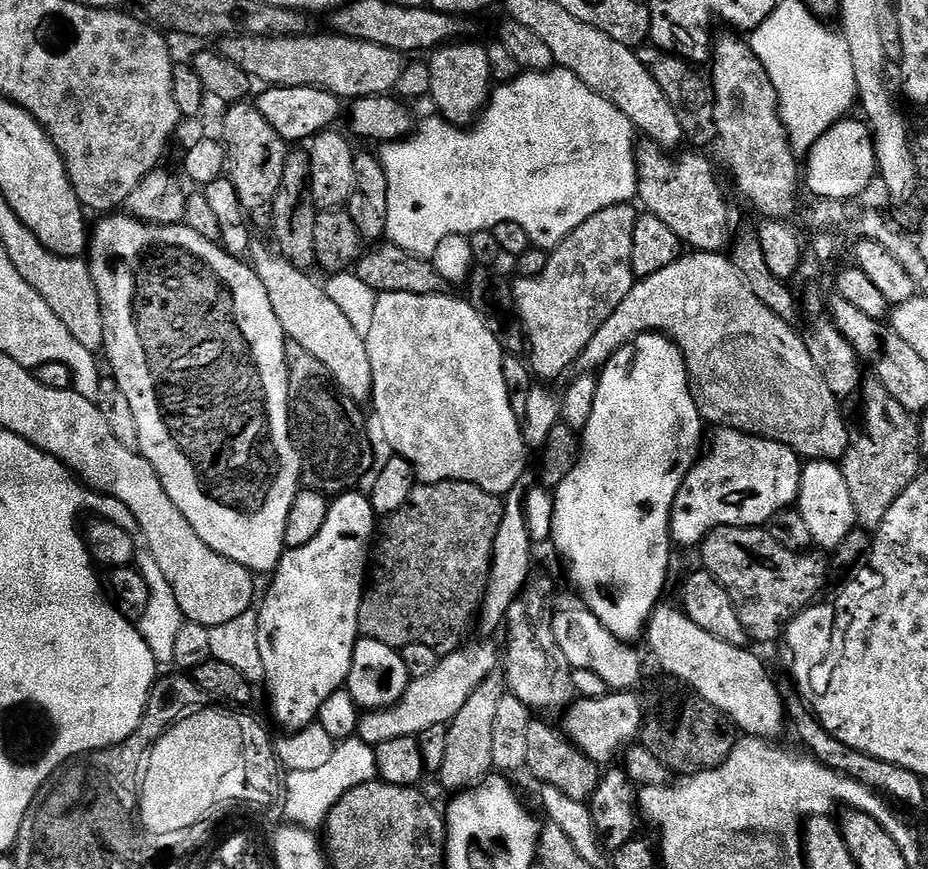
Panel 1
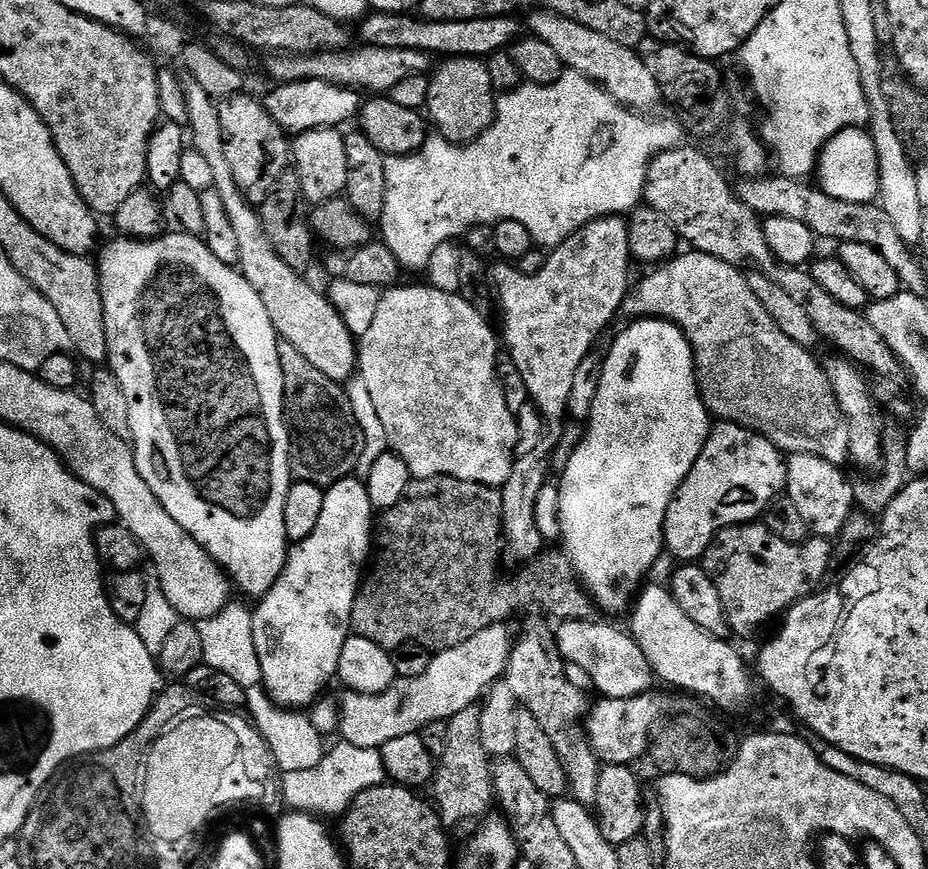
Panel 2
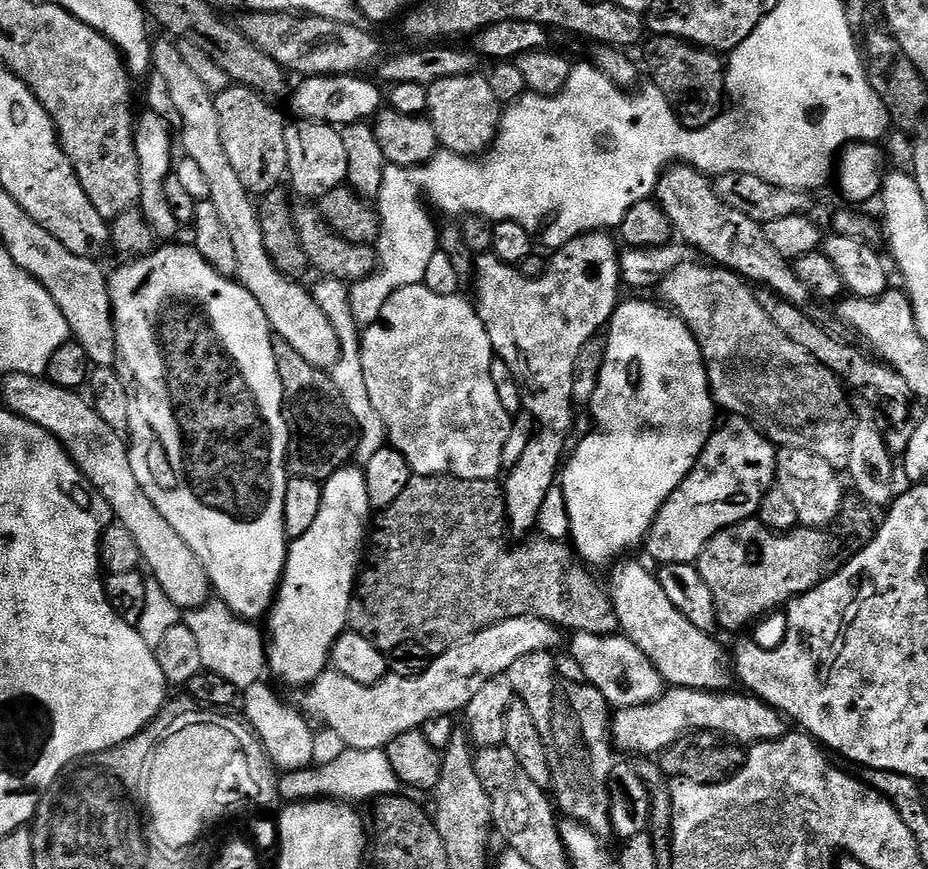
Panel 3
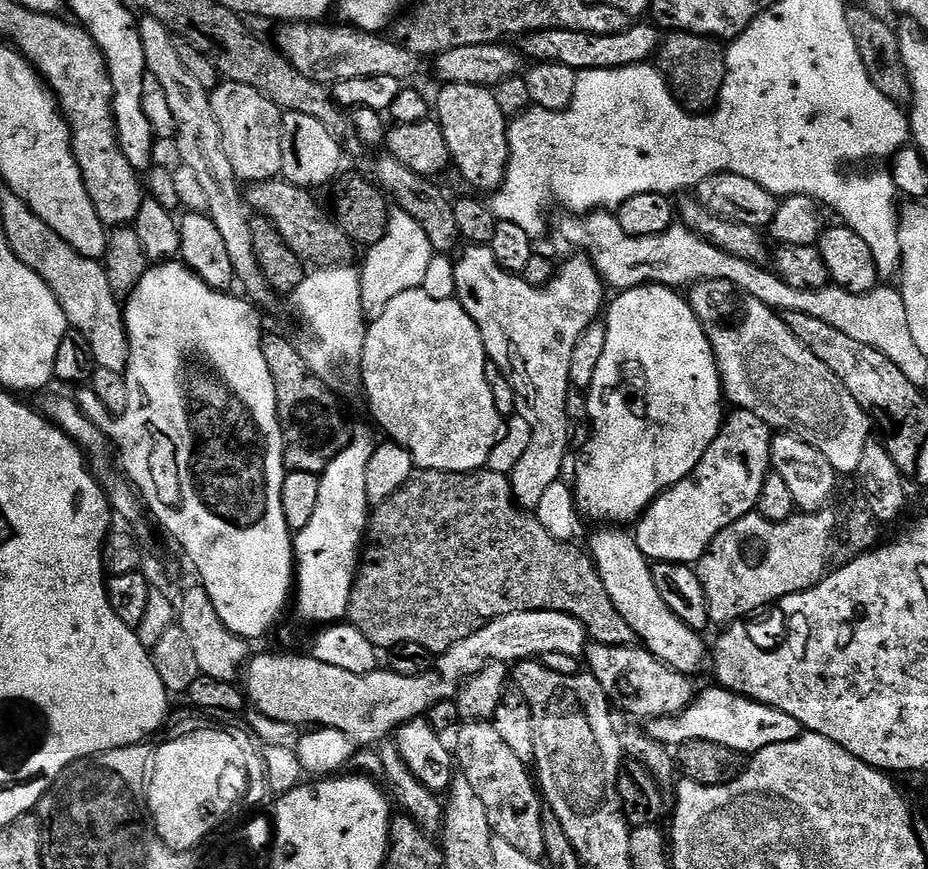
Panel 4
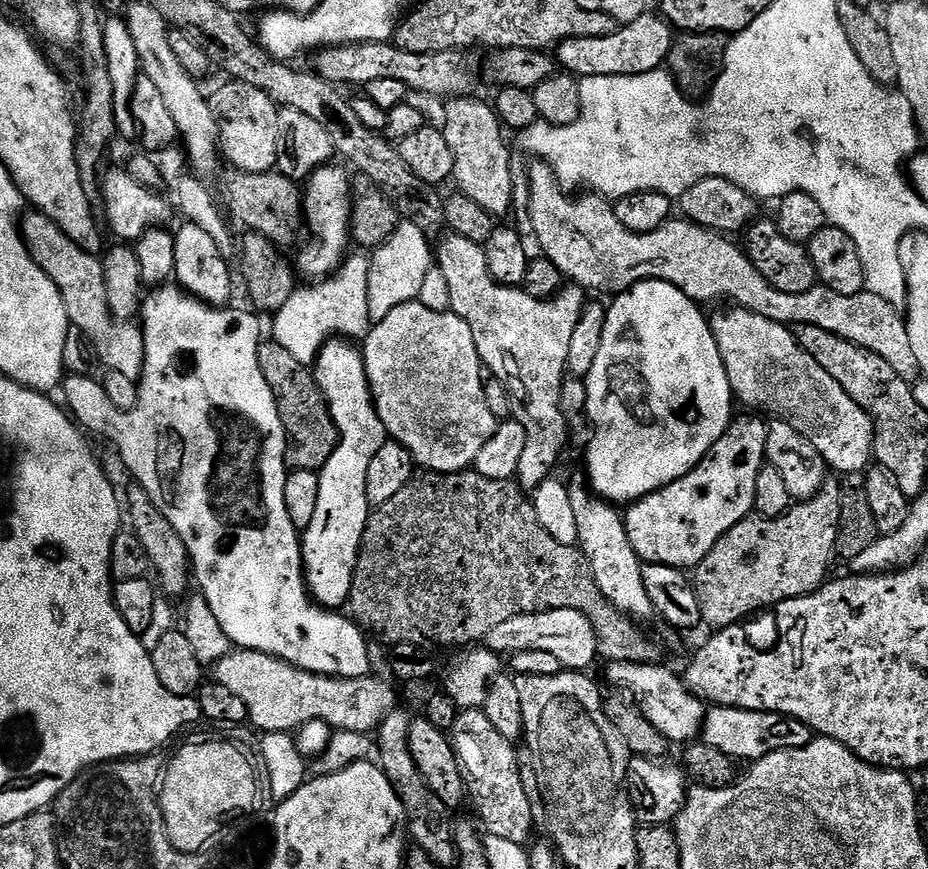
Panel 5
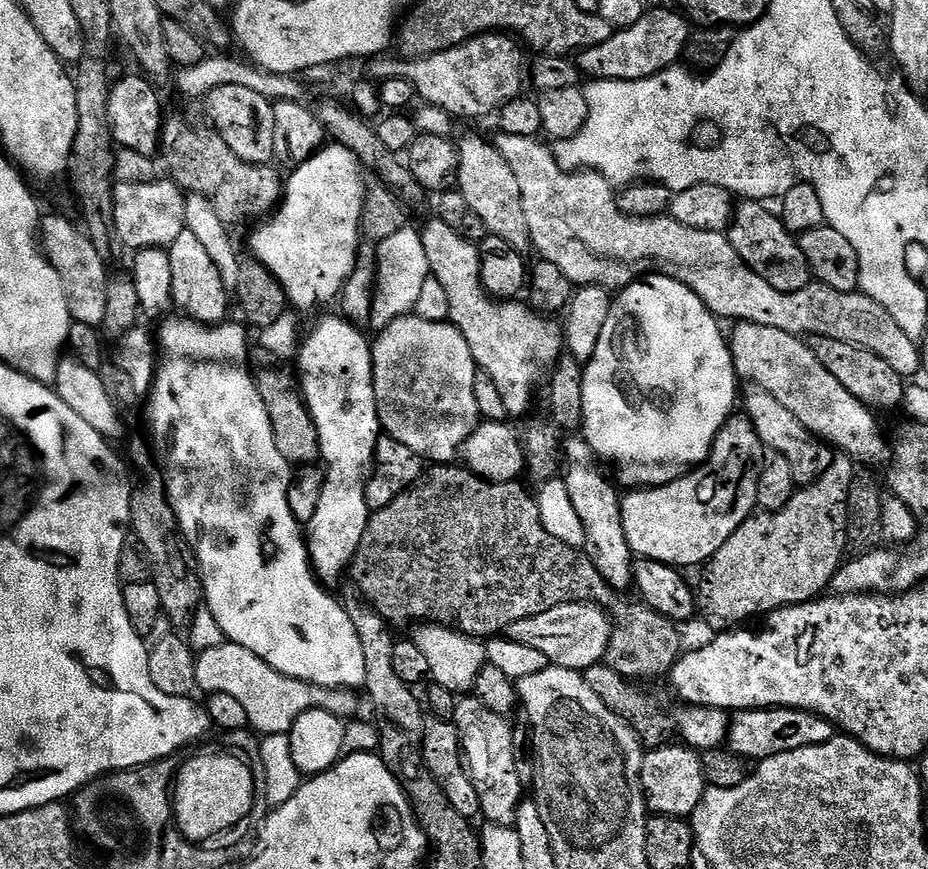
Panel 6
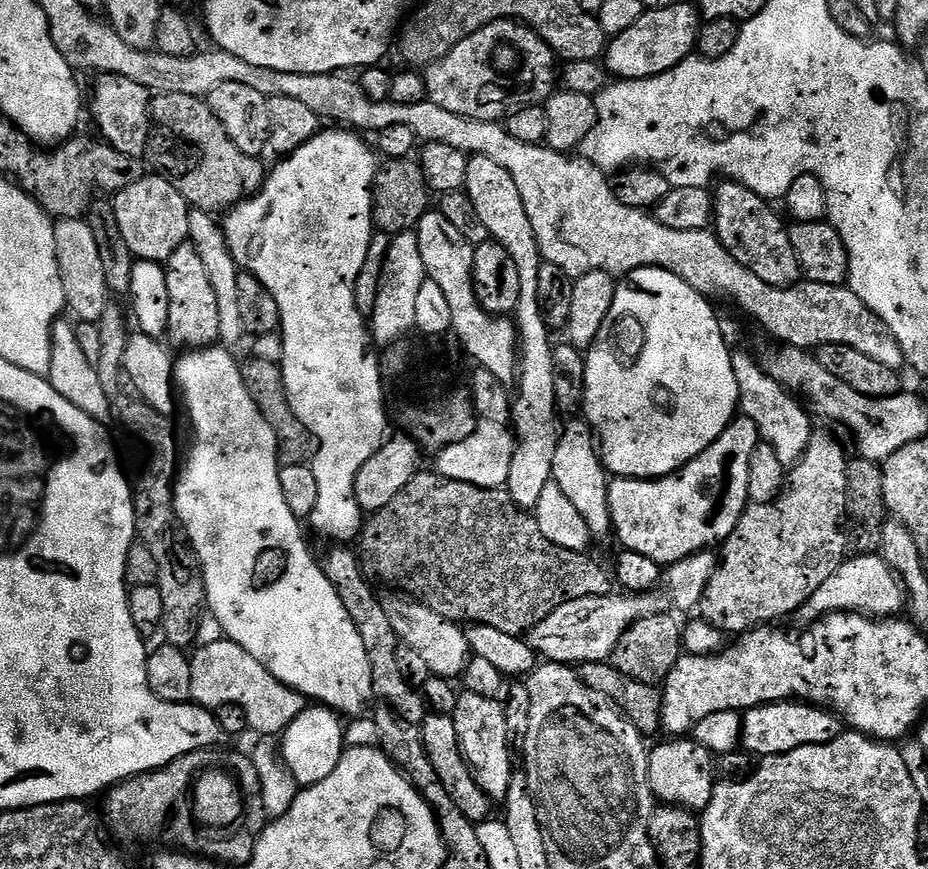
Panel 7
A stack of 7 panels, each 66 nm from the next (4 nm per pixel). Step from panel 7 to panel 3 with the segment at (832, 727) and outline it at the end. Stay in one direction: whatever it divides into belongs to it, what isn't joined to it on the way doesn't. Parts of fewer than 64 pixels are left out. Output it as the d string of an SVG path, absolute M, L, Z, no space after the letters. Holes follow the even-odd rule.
M669 687L653 704L615 709L610 720L612 743L624 752L634 752L638 758L652 758L666 751L689 732L717 732L735 740L741 746L751 746L782 738L786 720L775 708L757 696L731 696L728 690L703 692L697 688Z

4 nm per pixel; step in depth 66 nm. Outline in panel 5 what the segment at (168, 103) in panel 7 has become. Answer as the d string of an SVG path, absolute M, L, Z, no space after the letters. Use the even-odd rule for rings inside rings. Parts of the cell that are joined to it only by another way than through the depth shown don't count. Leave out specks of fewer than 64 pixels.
M228 170L220 184L220 192L218 188L218 196L233 225L241 224L241 229L261 232L267 240L271 240L277 246L290 243L295 238L296 231L299 228L301 231L301 189L297 181L291 180L281 172L273 170L262 174L250 174Z

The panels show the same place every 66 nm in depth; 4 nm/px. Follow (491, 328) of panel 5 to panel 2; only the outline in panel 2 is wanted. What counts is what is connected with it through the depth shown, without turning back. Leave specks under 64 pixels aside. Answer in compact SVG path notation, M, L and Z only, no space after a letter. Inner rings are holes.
M623 215L618 216L604 216L600 220L592 220L585 226L575 232L570 238L563 240L557 248L551 249L547 253L542 270L538 270L538 274L533 276L527 276L522 274L511 263L500 262L497 263L496 269L491 269L490 280L494 285L494 296L500 299L500 312L504 315L504 336L502 332L502 344L508 347L507 354L510 357L510 361L515 366L522 376L522 380L525 383L526 390L528 391L528 398L531 403L535 404L536 409L540 412L540 418L543 427L546 431L540 437L540 445L534 450L529 452L521 452L517 455L516 459L512 462L512 469L510 470L510 478L506 478L506 482L500 488L502 494L502 526L504 527L502 533L503 543L506 545L506 556L512 560L517 560L518 563L524 564L520 566L528 566L533 563L545 551L546 541L542 538L542 530L538 530L538 514L534 514L534 506L538 506L538 494L542 490L542 486L546 486L550 483L550 457L553 450L556 448L556 443L560 441L560 429L564 427L566 423L566 417L568 416L568 403L570 402L570 389L574 382L574 373L578 371L578 366L582 364L582 358L586 358L588 353L593 351L597 347L596 339L603 334L608 328L608 323L615 318L616 312L618 313L624 307L624 297L628 295L630 291L630 283L628 284L628 264L633 263L632 255L630 254L630 242L628 241L628 221Z

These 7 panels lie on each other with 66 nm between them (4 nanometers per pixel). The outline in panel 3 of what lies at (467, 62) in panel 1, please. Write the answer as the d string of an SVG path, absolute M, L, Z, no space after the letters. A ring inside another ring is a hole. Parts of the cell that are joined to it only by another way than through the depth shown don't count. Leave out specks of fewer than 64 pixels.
M473 74L458 78L442 78L427 85L428 111L434 130L440 139L440 148L459 156L479 157L487 153L496 141L496 132L500 128L502 105L494 98L490 90L487 75ZM481 75L481 76L480 76Z

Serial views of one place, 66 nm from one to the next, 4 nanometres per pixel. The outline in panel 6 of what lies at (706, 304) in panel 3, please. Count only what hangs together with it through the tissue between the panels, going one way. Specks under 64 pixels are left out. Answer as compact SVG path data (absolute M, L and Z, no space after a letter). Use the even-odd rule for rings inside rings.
M743 322L733 328L736 329L732 336L730 332L728 349L732 351L732 361L741 381L749 380L753 389L774 394L774 398L782 402L817 441L833 444L838 451L844 452L840 454L853 462L872 460L883 450L884 436L876 421L877 413L858 402L834 374L827 372L801 337L774 330L772 326Z

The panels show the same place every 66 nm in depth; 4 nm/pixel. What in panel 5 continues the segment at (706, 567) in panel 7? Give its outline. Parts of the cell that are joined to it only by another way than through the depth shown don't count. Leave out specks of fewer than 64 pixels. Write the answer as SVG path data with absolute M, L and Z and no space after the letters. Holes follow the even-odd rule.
M563 608L549 612L531 612L514 618L506 618L499 626L490 630L486 646L497 654L515 654L522 650L546 650L546 654L554 654L558 658L561 669L588 670L592 663L597 663L596 635L594 626L590 626L590 618L578 610Z

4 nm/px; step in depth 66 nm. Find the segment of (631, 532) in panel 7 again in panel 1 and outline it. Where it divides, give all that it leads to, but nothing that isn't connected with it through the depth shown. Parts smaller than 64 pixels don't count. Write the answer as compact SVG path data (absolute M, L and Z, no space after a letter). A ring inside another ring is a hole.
M722 428L715 433L717 436L713 438L712 445L703 449L702 455L693 464L692 469L686 474L686 478L682 482L682 486L678 490L678 494L674 498L674 506L670 514L670 530L672 531L672 543L684 548L695 549L703 544L704 540L715 528L758 528L767 525L773 518L774 514L778 514L784 508L793 507L800 499L800 474L802 471L801 457L797 456L793 448L787 448L784 444L779 444L773 440L763 440L761 436L751 436L745 432L739 432L733 428Z

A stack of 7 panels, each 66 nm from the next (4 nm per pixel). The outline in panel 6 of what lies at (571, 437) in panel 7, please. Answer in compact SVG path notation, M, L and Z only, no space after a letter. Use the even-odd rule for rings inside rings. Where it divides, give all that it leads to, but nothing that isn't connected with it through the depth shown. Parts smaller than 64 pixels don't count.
M583 438L569 440L572 440L566 444L567 452L569 448L569 460L565 468L563 465L562 479L567 493L570 494L570 502L574 505L574 511L578 513L578 519L582 522L583 551L588 553L598 570L598 574L602 574L602 578L610 587L624 590L624 587L629 587L632 584L634 553L632 547L626 542L626 534L622 530L621 493L619 491L616 493L617 485L611 479L608 481L600 473L601 465L593 453L591 444Z

